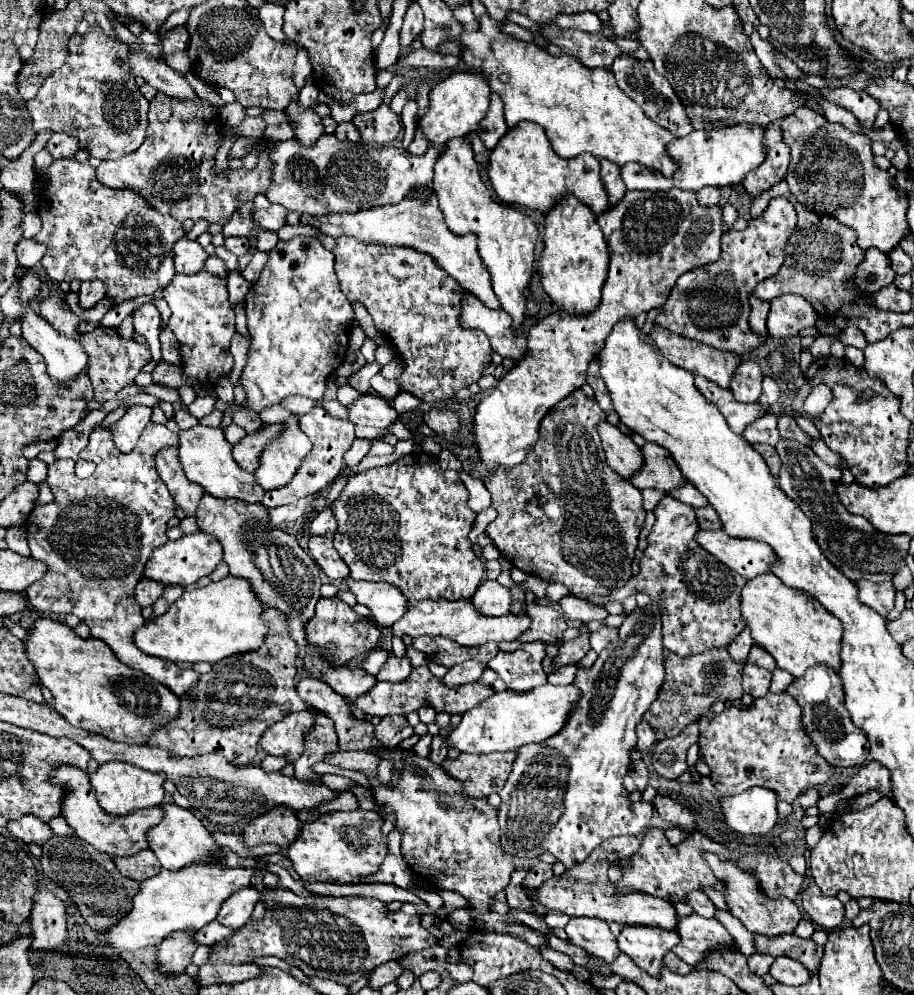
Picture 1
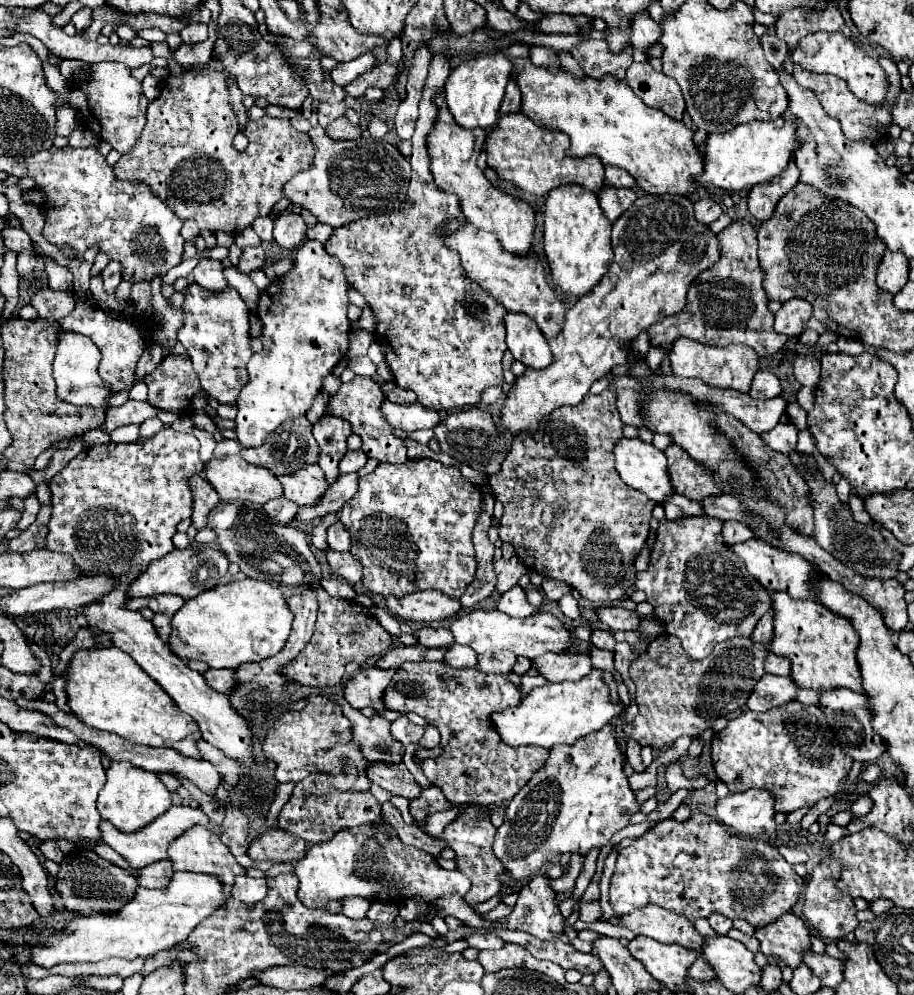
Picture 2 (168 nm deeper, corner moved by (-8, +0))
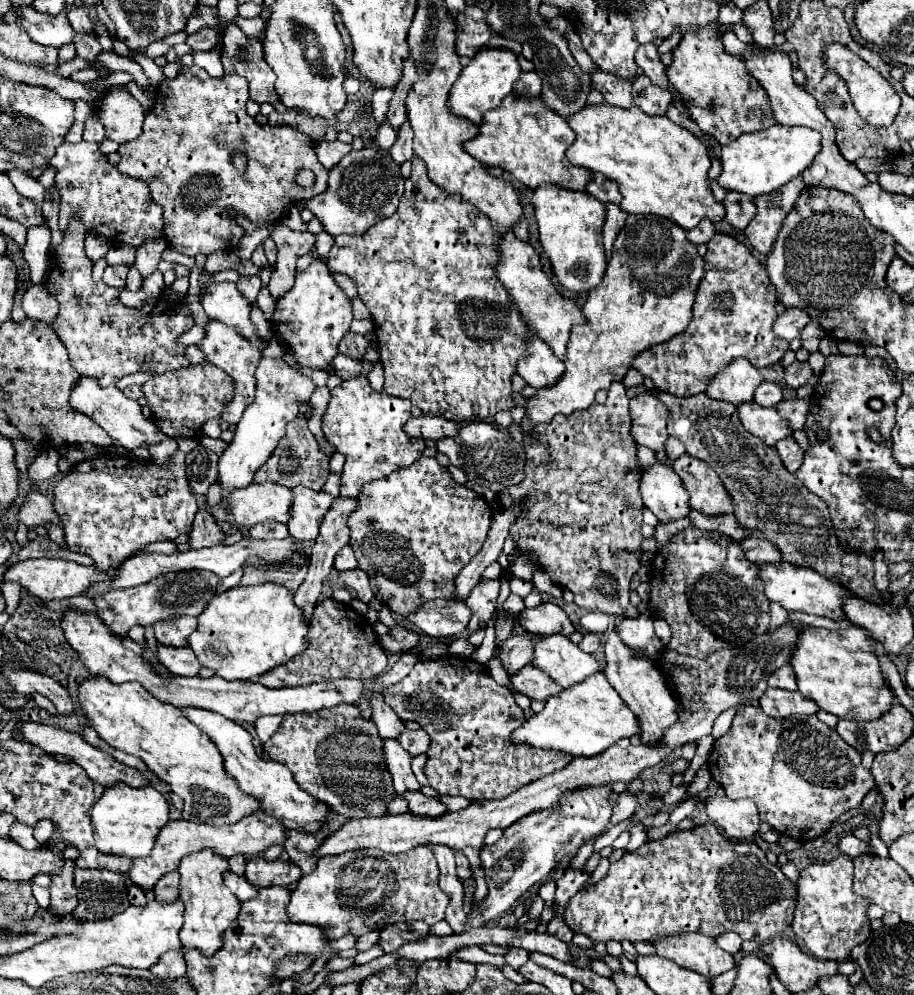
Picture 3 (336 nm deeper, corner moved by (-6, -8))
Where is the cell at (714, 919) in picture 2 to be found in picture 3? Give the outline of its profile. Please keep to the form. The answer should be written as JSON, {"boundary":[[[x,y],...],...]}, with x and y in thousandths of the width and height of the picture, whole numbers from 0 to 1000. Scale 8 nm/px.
{"boundary":[[[792,937],[792,939],[788,939],[788,941],[783,943],[783,949],[786,949],[790,955],[794,955],[794,957],[805,959],[805,957],[810,955],[812,943],[810,943],[805,937]]]}

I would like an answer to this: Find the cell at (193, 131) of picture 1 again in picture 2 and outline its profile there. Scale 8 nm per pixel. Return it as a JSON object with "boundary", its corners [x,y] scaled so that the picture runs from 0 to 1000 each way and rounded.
{"boundary":[[[212,64],[199,66],[197,74],[186,74],[177,80],[175,96],[164,103],[160,115],[160,129],[151,139],[151,147],[142,149],[127,165],[125,175],[131,181],[158,181],[166,193],[179,201],[199,221],[212,221],[219,231],[263,235],[282,217],[293,217],[298,207],[309,199],[311,185],[330,169],[339,169],[344,163],[344,145],[337,135],[326,133],[313,119],[289,117],[274,121],[267,127],[267,135],[274,145],[269,153],[258,153],[254,139],[263,133],[263,123],[252,107],[249,80],[256,80],[252,72],[236,72],[228,64],[217,70]]]}

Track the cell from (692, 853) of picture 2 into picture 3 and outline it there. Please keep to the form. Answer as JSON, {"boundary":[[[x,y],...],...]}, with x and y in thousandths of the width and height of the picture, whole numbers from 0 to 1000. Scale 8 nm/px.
{"boundary":[[[772,826],[757,834],[740,834],[724,844],[707,846],[694,856],[685,856],[672,866],[665,878],[650,890],[635,894],[621,909],[617,925],[626,935],[639,937],[648,945],[705,945],[735,937],[768,937],[783,943],[790,937],[805,937],[812,945],[836,949],[853,939],[864,927],[871,911],[871,890],[856,878],[853,870],[838,864],[836,854],[825,846],[803,846],[786,838],[783,830]]]}

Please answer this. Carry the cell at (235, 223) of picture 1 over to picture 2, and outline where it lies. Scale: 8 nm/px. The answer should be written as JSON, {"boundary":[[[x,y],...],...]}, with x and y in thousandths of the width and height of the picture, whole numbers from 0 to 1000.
{"boundary":[[[291,217],[291,219],[280,219],[278,225],[276,225],[276,231],[289,241],[289,243],[298,243],[298,221]]]}

